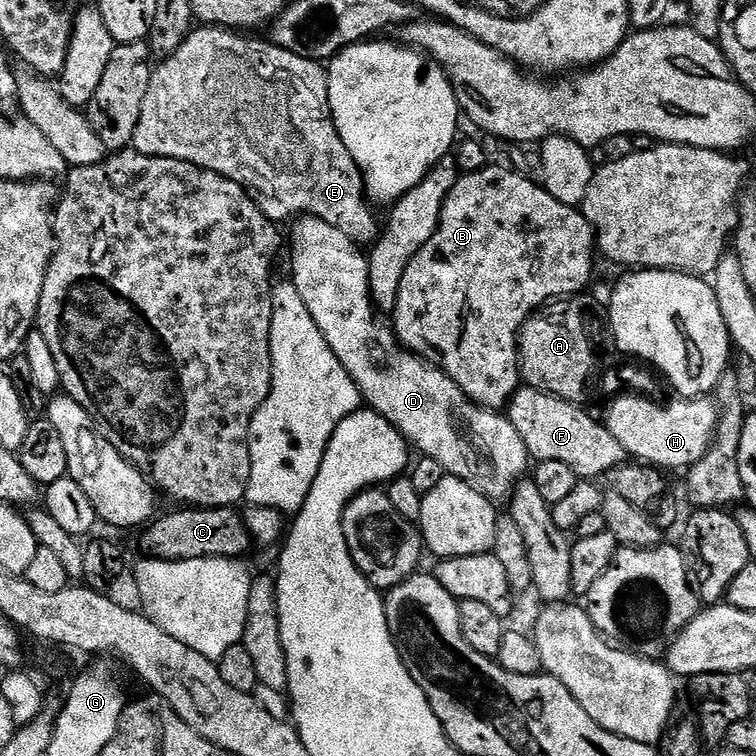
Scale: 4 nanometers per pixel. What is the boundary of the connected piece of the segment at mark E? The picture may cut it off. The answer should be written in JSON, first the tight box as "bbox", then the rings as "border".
{"bbox":[131,26,378,245],"border":[[[215,26],[193,27],[186,42],[182,42],[176,53],[161,59],[155,65],[150,78],[150,90],[146,90],[146,98],[142,102],[142,115],[138,117],[138,130],[134,130],[131,147],[144,155],[180,159],[182,162],[192,163],[207,171],[216,171],[218,175],[232,179],[251,199],[255,200],[262,214],[266,214],[266,218],[285,222],[284,220],[291,221],[302,216],[317,216],[322,222],[334,226],[334,230],[342,230],[342,234],[346,234],[346,238],[350,238],[355,244],[371,245],[378,235],[378,220],[376,224],[376,216],[372,213],[373,205],[364,191],[360,170],[354,158],[350,158],[350,150],[346,150],[346,142],[342,142],[342,138],[336,133],[336,123],[332,121],[332,112],[328,108],[328,74],[325,65],[302,58],[290,50],[282,50],[267,39],[247,40],[244,36],[247,35]]]}

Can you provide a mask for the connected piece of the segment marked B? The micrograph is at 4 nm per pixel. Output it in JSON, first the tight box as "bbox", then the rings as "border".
{"bbox":[390,166,596,409],"border":[[[495,166],[483,168],[474,174],[463,174],[454,182],[454,190],[450,190],[446,206],[442,206],[442,218],[438,222],[438,230],[434,230],[434,238],[430,238],[430,242],[426,242],[426,246],[422,246],[422,250],[414,254],[410,266],[406,266],[406,274],[402,274],[402,290],[398,290],[396,310],[390,316],[396,339],[408,351],[421,356],[423,360],[428,360],[435,368],[443,370],[471,398],[472,403],[479,404],[481,408],[507,409],[509,401],[522,384],[520,331],[524,329],[524,323],[545,306],[563,301],[560,300],[563,296],[578,295],[592,280],[592,252],[596,251],[596,234],[592,231],[590,222],[584,217],[583,211],[579,207],[558,202],[554,194],[544,189],[543,183],[536,181],[535,184],[520,172],[511,172],[508,168],[495,168]]]}

